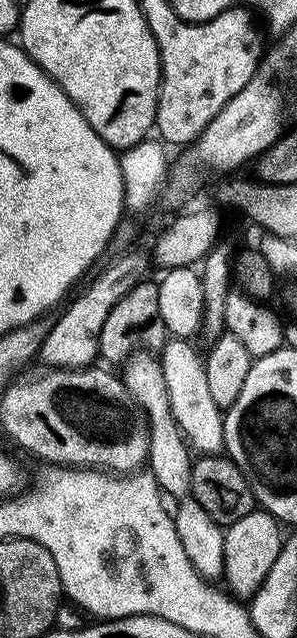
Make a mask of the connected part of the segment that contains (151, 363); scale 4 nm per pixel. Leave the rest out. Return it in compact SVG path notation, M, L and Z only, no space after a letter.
M134 352L122 366L121 380L128 389L129 395L141 407L148 421L149 458L154 484L164 493L173 498L185 495L191 490L191 469L193 459L188 444L172 417L170 401L165 385L165 377L160 360L150 352Z

